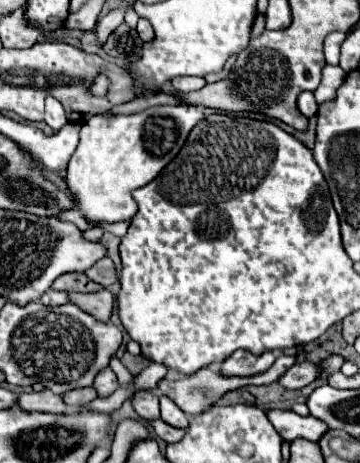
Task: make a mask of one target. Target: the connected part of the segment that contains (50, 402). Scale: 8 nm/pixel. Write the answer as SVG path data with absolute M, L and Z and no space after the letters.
M50 389L20 393L18 407L24 411L50 411L50 413L64 413L66 405L60 395L54 395Z

